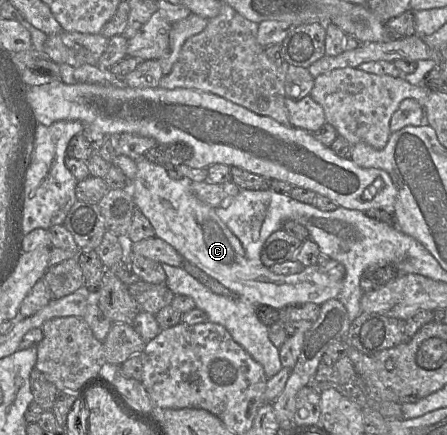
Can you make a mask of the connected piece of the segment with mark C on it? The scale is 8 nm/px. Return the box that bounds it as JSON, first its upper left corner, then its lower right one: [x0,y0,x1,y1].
[129,156,342,310]

